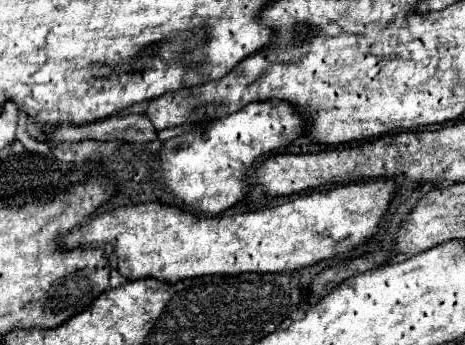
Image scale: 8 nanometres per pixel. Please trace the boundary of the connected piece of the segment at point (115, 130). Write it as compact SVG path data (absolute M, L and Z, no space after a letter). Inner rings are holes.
M128 114L128 116L110 116L100 122L92 122L88 126L60 126L56 132L48 134L50 142L80 142L84 138L92 140L126 140L130 144L154 142L156 130L152 122L144 114Z

